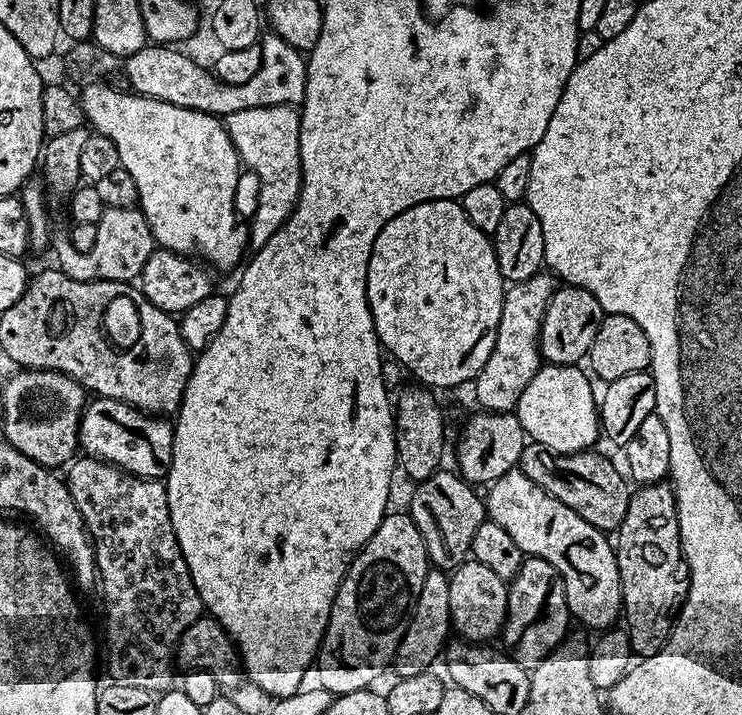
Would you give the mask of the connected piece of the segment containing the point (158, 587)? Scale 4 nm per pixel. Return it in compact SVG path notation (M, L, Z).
M87 454L73 459L67 465L66 483L70 490L70 498L74 498L74 506L78 506L78 514L82 514L84 528L92 540L92 549L96 555L96 574L98 589L104 595L104 648L108 651L108 677L111 683L118 686L138 686L142 690L150 690L154 694L173 691L174 676L174 648L180 640L181 634L191 626L202 614L200 595L190 578L190 570L186 566L186 558L182 558L182 550L178 546L178 538L174 534L174 526L170 522L170 506L168 505L168 489L159 480L145 480L142 476L135 476L113 464Z

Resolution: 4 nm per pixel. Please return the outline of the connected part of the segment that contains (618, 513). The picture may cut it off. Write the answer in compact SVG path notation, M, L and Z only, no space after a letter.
M528 442L522 450L518 468L526 474L526 478L530 478L530 482L542 486L542 490L558 498L558 502L570 506L574 514L586 518L590 526L599 528L605 534L615 533L626 517L632 496L630 487L628 488L629 481L623 471L620 473L606 457L599 456L596 450L552 452L540 444Z

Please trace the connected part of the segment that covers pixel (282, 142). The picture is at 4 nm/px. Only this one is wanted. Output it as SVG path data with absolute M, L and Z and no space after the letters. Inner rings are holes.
M279 104L254 110L238 110L226 117L228 137L236 148L241 165L256 175L260 183L260 197L256 200L256 213L250 219L250 244L258 249L274 235L288 220L288 215L296 209L296 200L300 197L300 114L293 105Z

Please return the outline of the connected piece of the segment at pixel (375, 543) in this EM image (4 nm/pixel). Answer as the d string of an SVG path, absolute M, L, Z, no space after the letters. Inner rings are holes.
M389 511L384 521L358 555L340 583L332 603L320 650L316 653L314 672L320 675L319 687L336 696L371 689L372 684L396 659L398 642L416 607L418 590L430 570L428 551L418 526L407 511Z

